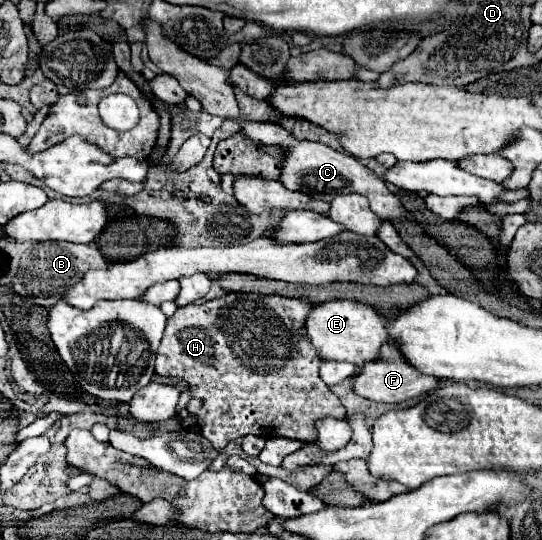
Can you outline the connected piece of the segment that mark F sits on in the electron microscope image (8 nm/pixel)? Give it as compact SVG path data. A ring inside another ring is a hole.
M389 343L385 345L385 349L381 349L381 361L375 361L373 365L363 365L359 375L355 377L355 385L353 391L365 399L371 401L381 401L381 403L401 403L407 399L415 399L421 397L429 391L433 391L437 385L441 383L441 379L431 377L421 373L419 369L415 369L401 353L397 343Z

